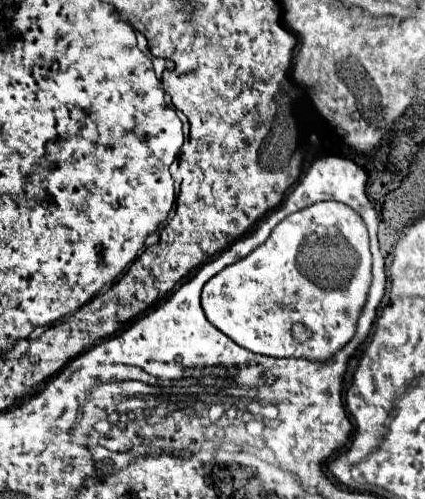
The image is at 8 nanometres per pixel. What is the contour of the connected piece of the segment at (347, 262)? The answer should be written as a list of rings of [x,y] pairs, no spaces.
[[[320,201],[280,221],[270,237],[248,257],[212,277],[202,289],[202,309],[216,329],[252,353],[328,361],[356,331],[356,321],[372,281],[370,265],[372,255],[362,217],[338,201]]]

